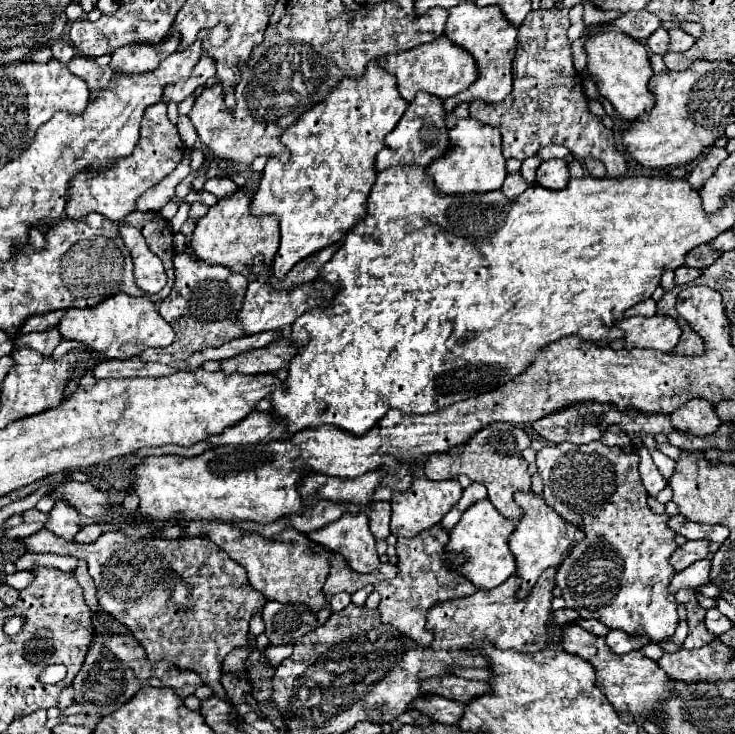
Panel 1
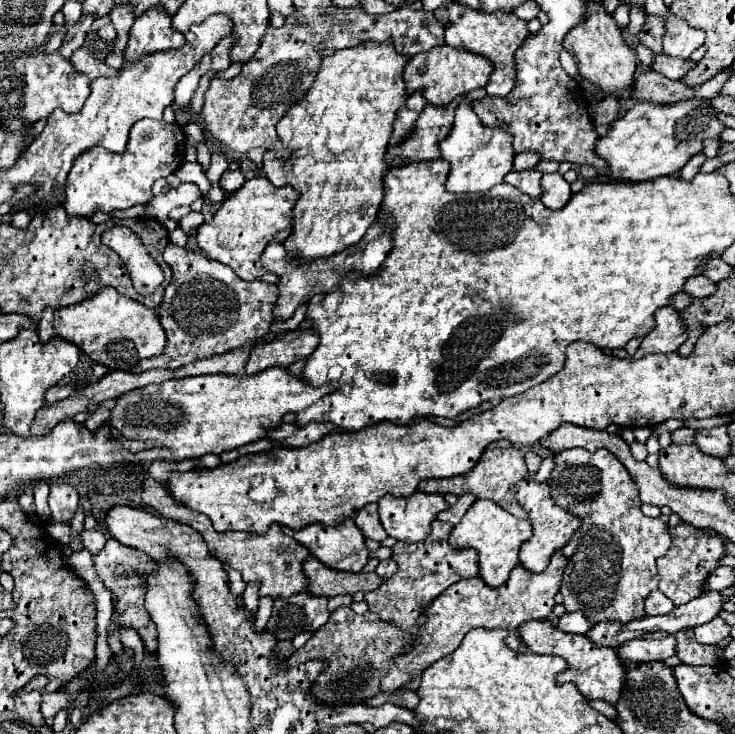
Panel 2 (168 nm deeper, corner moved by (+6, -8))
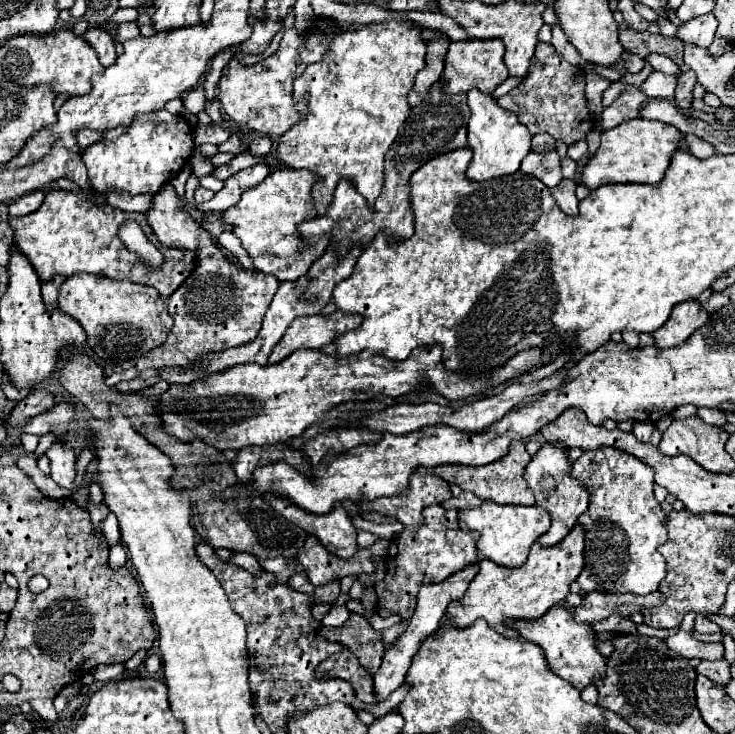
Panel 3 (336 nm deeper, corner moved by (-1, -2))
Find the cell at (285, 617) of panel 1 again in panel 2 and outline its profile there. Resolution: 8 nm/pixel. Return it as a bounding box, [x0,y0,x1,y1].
[266,591,330,641]

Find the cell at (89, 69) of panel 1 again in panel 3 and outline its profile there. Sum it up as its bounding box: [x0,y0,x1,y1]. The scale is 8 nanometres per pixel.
[83,27,117,67]

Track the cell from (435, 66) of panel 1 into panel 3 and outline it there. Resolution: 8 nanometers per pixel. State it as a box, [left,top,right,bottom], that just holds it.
[443,39,509,93]

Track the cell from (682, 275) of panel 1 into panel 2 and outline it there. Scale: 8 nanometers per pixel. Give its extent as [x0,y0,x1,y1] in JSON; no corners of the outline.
[684,275,716,297]

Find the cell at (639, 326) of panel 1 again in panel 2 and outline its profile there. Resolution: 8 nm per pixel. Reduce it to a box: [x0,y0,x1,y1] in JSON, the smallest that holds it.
[634,307,686,357]

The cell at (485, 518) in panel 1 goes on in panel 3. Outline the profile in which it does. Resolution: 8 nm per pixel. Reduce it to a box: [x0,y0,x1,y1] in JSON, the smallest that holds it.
[459,501,551,567]

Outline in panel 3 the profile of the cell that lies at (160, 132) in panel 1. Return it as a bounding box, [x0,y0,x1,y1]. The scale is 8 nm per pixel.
[83,109,193,195]

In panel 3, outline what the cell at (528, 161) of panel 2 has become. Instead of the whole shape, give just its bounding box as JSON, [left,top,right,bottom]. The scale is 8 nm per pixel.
[531,133,555,153]

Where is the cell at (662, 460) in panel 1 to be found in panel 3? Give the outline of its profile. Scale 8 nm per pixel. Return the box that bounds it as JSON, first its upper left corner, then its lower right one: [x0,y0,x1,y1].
[633,423,653,443]

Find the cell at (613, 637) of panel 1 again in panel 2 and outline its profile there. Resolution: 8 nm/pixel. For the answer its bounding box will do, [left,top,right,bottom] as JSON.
[616,635,676,663]

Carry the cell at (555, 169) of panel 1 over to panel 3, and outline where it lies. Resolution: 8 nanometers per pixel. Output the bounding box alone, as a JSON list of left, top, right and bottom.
[551,179,579,215]

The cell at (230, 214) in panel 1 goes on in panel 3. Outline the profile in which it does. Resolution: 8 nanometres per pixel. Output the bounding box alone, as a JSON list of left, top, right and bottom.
[223,169,329,281]

